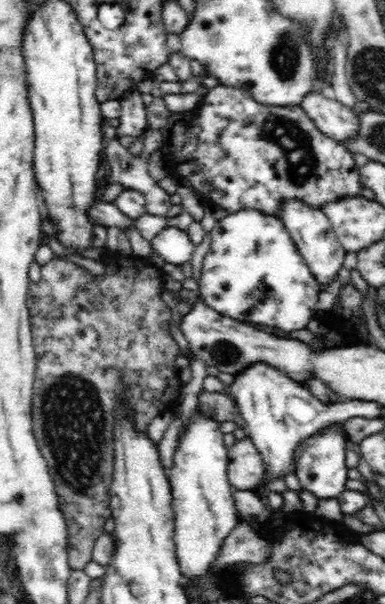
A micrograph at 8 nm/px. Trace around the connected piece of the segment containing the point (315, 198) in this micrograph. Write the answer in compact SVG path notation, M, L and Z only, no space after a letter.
M217 85L209 89L209 91L201 98L199 105L193 112L185 112L182 117L182 124L185 123L185 133L183 133L183 146L176 151L169 153L165 151L166 156L165 167L167 168L168 175L173 180L179 182L186 181L198 195L199 199L203 202L209 202L214 207L219 207L228 212L228 215L233 215L235 212L245 211L245 209L254 209L254 211L263 212L264 215L271 215L279 218L281 213L281 206L287 200L301 200L312 209L322 210L323 206L329 202L335 202L339 199L361 197L363 183L361 182L360 171L355 161L353 160L352 153L343 145L343 143L336 142L330 136L319 131L315 122L307 115L307 112L301 106L267 106L267 104L259 104L255 99L247 95L246 91L240 90L236 87L225 87L224 85Z

